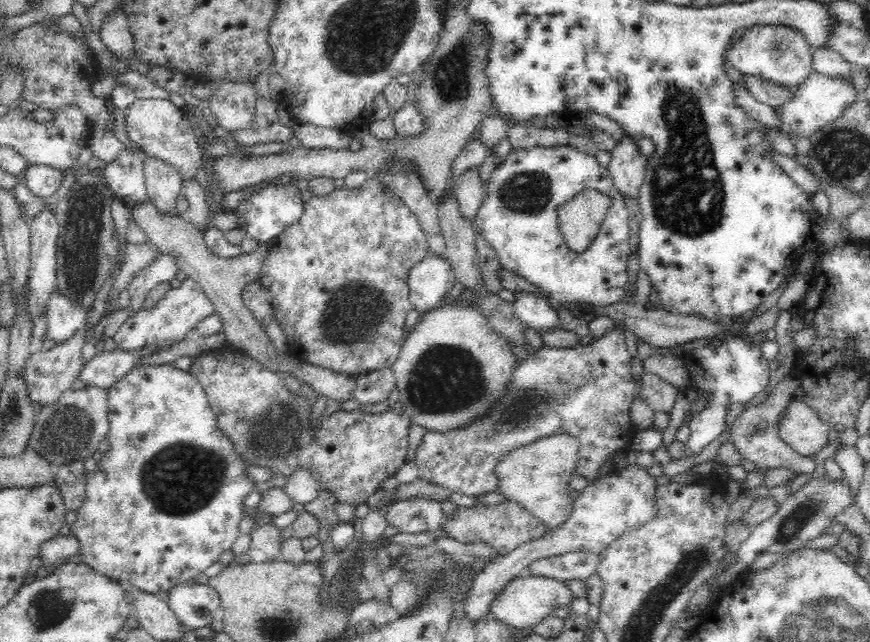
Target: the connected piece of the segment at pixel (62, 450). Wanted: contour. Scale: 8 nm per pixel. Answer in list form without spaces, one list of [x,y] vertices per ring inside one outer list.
[[[77,386],[64,392],[57,402],[44,406],[36,415],[29,448],[53,467],[93,456],[110,430],[108,388]]]

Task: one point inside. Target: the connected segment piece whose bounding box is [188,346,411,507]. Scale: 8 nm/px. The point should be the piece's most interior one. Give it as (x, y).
(352, 453)

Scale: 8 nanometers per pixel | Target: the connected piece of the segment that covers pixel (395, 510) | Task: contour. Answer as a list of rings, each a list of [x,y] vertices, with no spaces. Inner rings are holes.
[[[416,496],[405,501],[395,501],[383,515],[389,531],[420,534],[436,532],[445,520],[441,504],[432,496]]]

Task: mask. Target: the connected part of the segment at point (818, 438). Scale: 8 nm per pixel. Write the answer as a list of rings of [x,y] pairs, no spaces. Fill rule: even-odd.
[[[800,400],[793,401],[778,420],[778,437],[798,455],[812,457],[828,443],[830,428]]]

